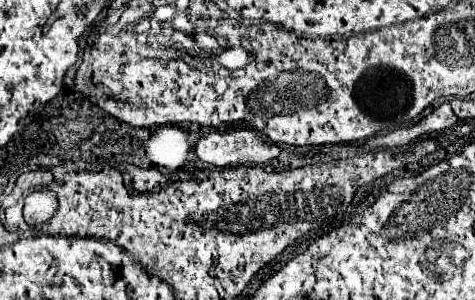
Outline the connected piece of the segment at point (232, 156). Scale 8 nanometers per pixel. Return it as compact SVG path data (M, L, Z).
M244 128L236 132L212 132L202 136L196 144L196 156L212 166L252 166L266 164L278 158L280 148L276 144L266 142L256 132Z

